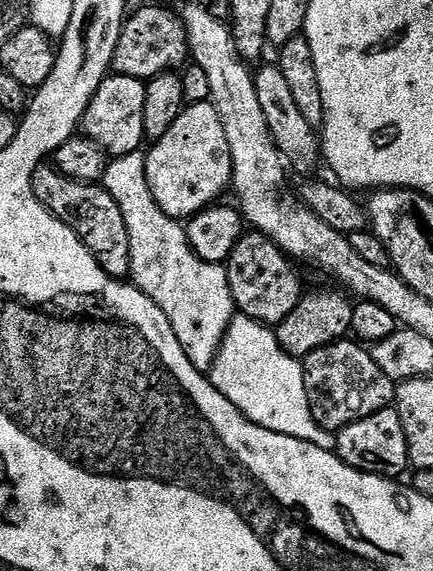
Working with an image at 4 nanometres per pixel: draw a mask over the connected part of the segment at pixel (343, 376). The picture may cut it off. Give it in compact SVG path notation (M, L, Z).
M349 341L332 342L330 346L311 352L303 360L305 387L307 400L311 404L311 416L315 416L315 420L324 430L334 432L342 430L347 424L355 424L355 420L363 420L363 416L371 416L375 412L386 409L395 398L395 383L389 379L387 372L383 372L383 368L375 364L375 360L364 345Z

